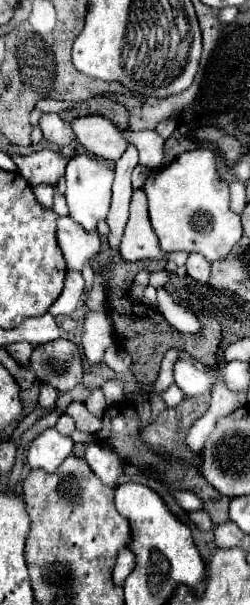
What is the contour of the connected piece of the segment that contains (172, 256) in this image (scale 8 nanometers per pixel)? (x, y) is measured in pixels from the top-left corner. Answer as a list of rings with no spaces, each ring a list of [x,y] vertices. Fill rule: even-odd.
[[[143,188],[133,190],[129,220],[123,232],[119,252],[127,262],[166,260],[174,262],[177,266],[183,266],[187,260],[185,252],[166,253],[157,246],[157,236],[153,234],[149,222],[148,202]]]

